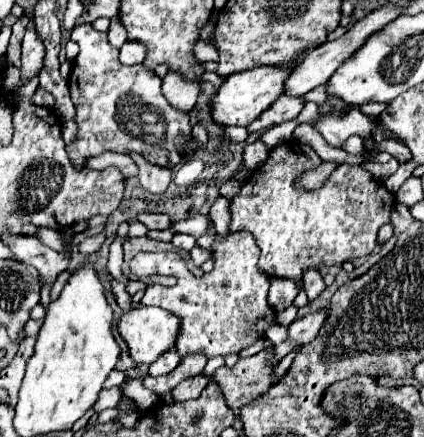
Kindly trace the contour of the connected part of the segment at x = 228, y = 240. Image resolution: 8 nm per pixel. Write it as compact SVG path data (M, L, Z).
M229 231L229 237L215 237L209 251L215 261L211 273L203 277L187 275L173 287L151 285L141 299L141 305L157 305L179 317L181 335L177 333L175 349L181 357L199 349L203 349L207 357L239 353L259 341L265 331L275 325L275 311L267 303L271 281L257 269L259 249L253 235L249 231Z

